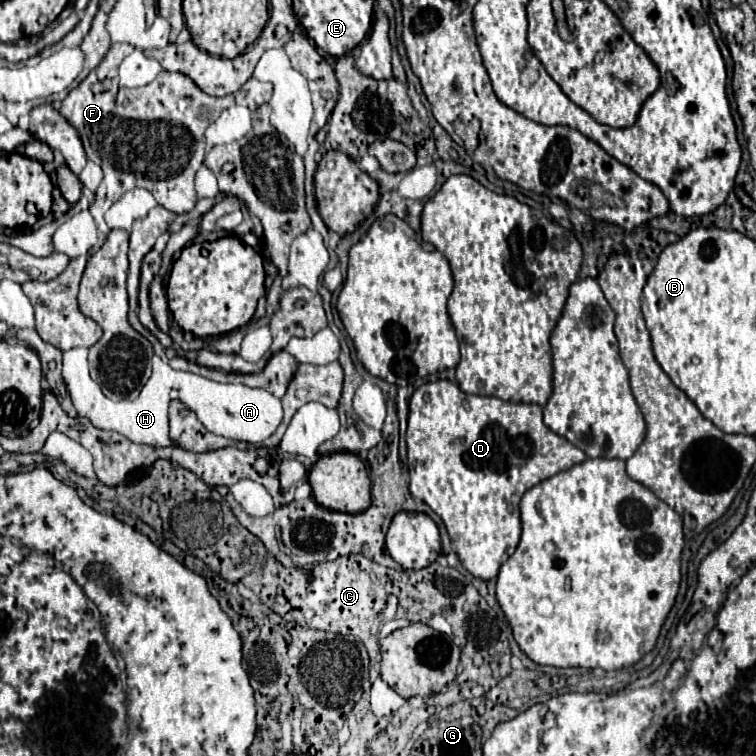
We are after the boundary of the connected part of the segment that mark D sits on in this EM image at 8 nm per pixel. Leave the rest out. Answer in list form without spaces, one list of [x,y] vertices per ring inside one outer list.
[[[434,381],[434,383],[424,383],[420,385],[414,395],[410,397],[410,415],[408,415],[408,431],[406,431],[406,443],[408,443],[408,469],[410,469],[410,493],[414,499],[422,499],[436,515],[442,517],[450,539],[452,539],[452,549],[458,553],[460,563],[464,565],[464,569],[468,569],[474,577],[484,579],[484,581],[494,581],[498,577],[498,569],[500,565],[514,553],[518,541],[520,541],[520,509],[518,503],[524,495],[524,491],[528,491],[530,487],[538,485],[540,481],[570,469],[572,465],[578,465],[586,459],[586,455],[574,447],[572,443],[568,443],[568,439],[564,439],[562,435],[556,435],[552,429],[548,429],[542,421],[542,407],[540,405],[528,405],[528,403],[512,403],[512,401],[502,401],[498,397],[492,395],[468,395],[464,393],[456,383],[452,381]]]

